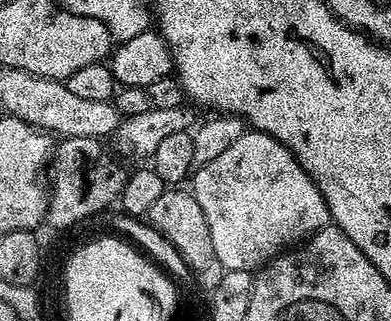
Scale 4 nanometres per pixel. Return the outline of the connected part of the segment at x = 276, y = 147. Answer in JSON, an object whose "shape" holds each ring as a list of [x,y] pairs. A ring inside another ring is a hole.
{"shape":[[[248,129],[235,143],[229,144],[221,156],[198,167],[190,179],[189,189],[205,212],[205,221],[213,236],[215,260],[223,265],[224,270],[258,271],[272,258],[279,257],[288,248],[325,229],[331,222],[325,196],[321,196],[317,184],[305,172],[305,168],[301,168],[295,153],[260,130]]]}

